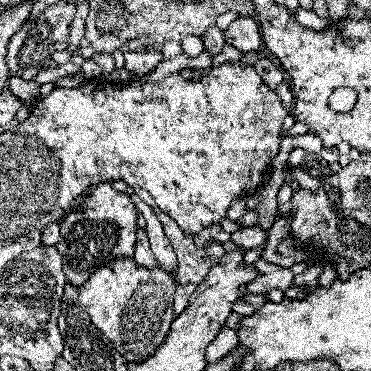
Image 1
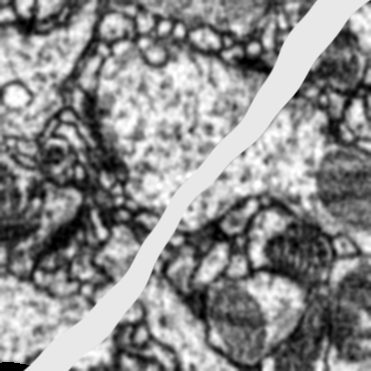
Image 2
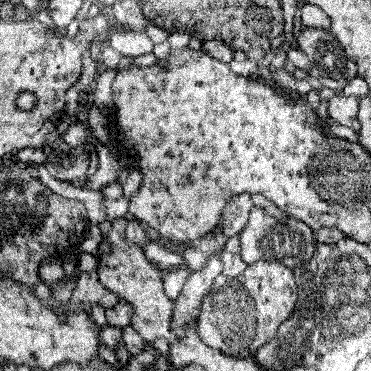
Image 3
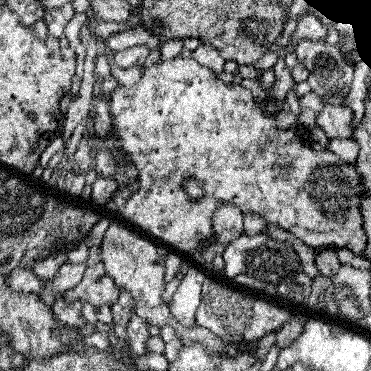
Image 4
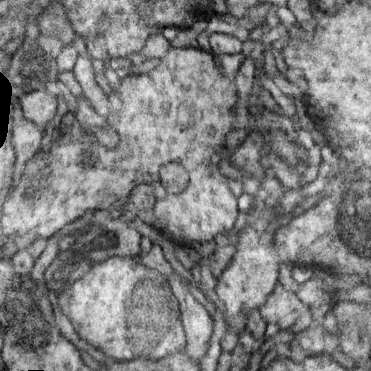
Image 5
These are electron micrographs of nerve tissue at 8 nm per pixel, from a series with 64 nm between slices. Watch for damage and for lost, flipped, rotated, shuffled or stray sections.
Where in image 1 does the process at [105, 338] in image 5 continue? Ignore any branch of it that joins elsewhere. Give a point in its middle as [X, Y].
[135, 314]

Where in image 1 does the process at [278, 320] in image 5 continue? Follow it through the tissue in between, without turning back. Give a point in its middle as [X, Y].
[273, 278]

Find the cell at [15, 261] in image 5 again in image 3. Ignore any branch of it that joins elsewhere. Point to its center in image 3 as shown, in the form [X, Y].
[323, 236]

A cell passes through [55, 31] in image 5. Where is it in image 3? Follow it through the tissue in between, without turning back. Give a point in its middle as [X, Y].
[311, 16]

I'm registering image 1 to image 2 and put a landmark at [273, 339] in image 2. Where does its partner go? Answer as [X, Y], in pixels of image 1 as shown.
[113, 334]

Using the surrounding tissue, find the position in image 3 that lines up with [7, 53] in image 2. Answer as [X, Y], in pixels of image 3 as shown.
[21, 52]

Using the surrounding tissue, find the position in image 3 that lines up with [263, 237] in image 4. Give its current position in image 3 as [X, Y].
[272, 223]

